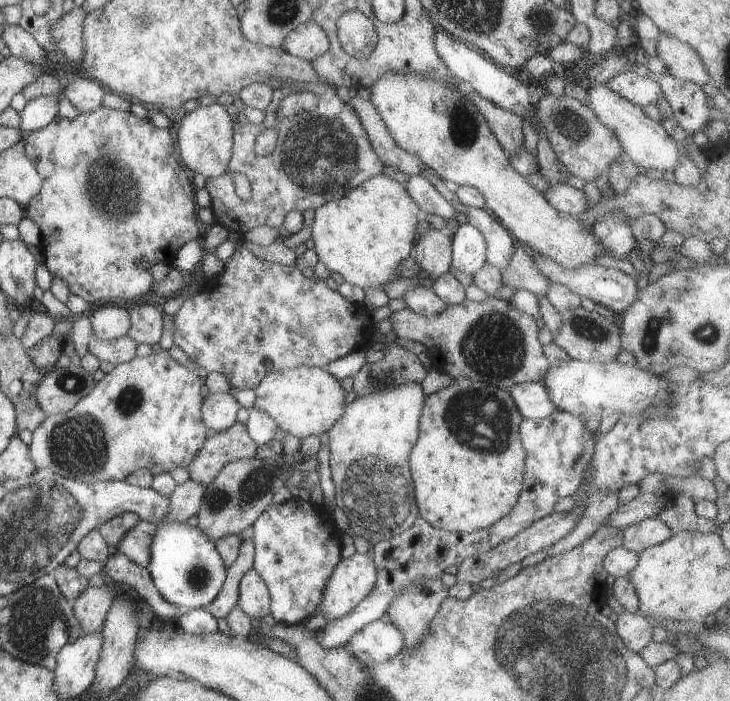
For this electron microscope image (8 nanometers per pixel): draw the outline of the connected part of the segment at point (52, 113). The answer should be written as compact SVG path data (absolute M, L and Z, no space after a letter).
M59 94L39 96L27 101L25 107L19 112L19 131L32 132L43 128L55 118L58 112Z

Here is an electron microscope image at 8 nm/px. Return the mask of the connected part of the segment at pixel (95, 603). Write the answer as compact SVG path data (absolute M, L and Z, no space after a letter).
M85 586L85 590L74 600L73 615L83 634L102 630L102 625L113 604L114 592L100 586Z

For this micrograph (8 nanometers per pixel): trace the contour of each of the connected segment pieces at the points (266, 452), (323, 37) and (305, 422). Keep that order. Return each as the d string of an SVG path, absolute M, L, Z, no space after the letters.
M272 439L265 445L259 445L254 457L225 464L209 484L203 485L205 492L196 514L196 528L201 534L215 542L223 536L240 534L255 525L278 488L285 486L283 482L287 480L287 472L295 472L291 468L293 461L299 462L297 458L292 460L287 457L282 450L281 442Z
M307 18L301 22L290 34L285 36L281 42L281 49L289 55L312 62L315 58L325 54L329 49L330 40L327 32L313 20Z
M295 366L271 372L253 389L255 400L250 410L265 412L287 435L303 439L307 436L320 436L329 430L343 414L344 395L340 382L322 368Z

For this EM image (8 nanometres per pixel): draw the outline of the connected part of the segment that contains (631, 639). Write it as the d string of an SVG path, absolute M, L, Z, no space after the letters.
M638 613L618 614L615 620L616 632L625 648L638 654L651 641L654 625Z

